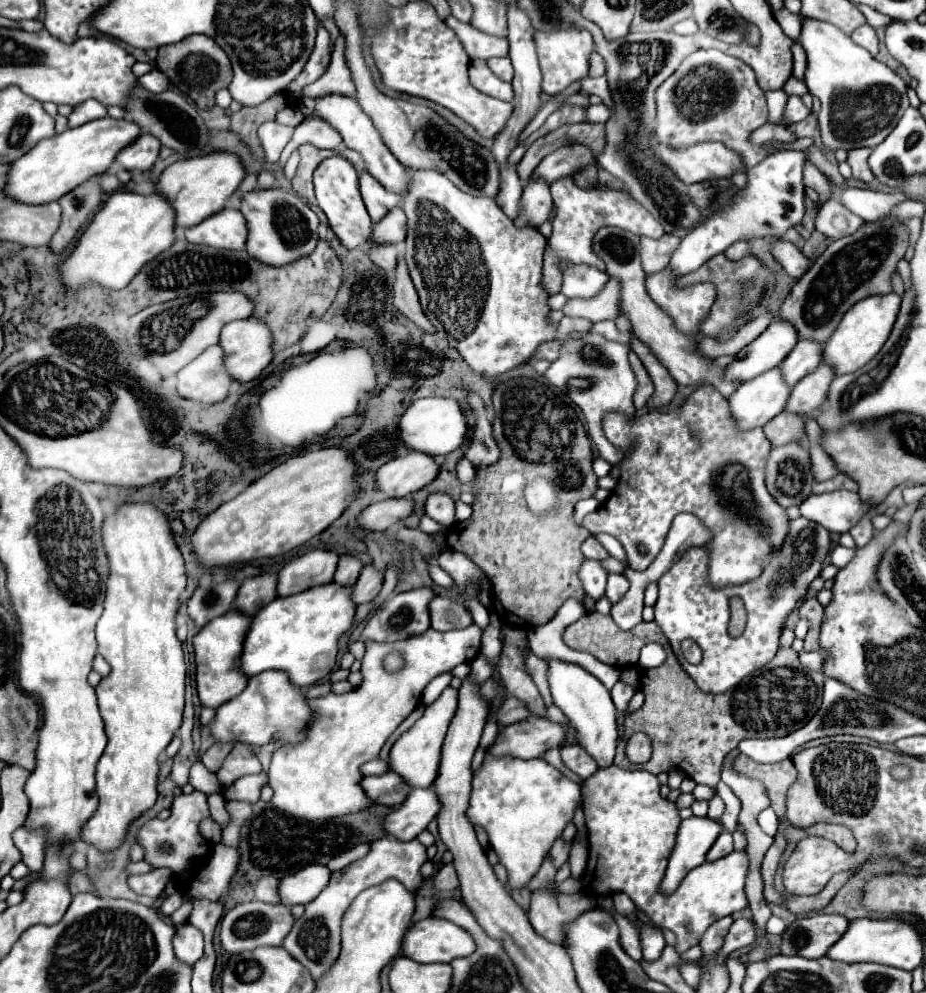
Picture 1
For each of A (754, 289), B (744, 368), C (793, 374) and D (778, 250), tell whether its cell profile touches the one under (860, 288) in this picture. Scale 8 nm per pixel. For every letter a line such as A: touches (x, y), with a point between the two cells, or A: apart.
A: apart
B: touches (792, 327)
C: touches (811, 340)
D: touches (806, 270)

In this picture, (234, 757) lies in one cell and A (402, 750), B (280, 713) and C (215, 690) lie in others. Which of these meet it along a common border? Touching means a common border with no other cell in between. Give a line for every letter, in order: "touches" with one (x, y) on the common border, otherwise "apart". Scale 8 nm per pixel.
A: apart
B: touches (249, 745)
C: apart

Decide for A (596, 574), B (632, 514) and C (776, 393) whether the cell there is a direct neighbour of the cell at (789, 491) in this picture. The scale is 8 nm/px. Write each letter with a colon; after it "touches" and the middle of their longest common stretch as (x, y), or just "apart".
A: apart
B: touches (765, 483)
C: apart

